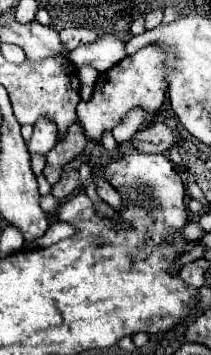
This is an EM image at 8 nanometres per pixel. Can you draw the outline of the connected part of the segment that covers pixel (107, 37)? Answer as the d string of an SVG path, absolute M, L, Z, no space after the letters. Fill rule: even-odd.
M104 33L104 35L98 35L96 41L76 47L70 55L70 61L74 59L76 67L92 65L100 73L104 73L110 67L118 65L124 57L126 57L124 41L116 33Z

